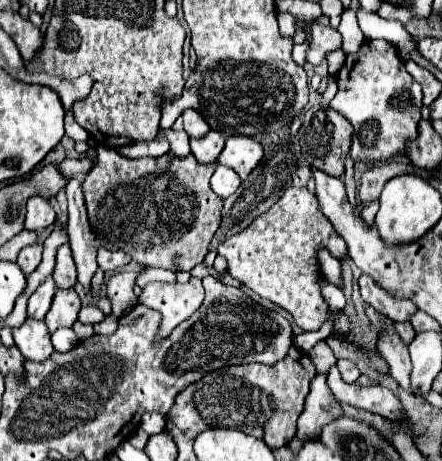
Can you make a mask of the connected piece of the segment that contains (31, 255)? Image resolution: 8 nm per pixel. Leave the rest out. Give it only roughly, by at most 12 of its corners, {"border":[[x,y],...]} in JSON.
{"border":[[39,244],[23,248],[17,266],[29,276],[41,262]]}

